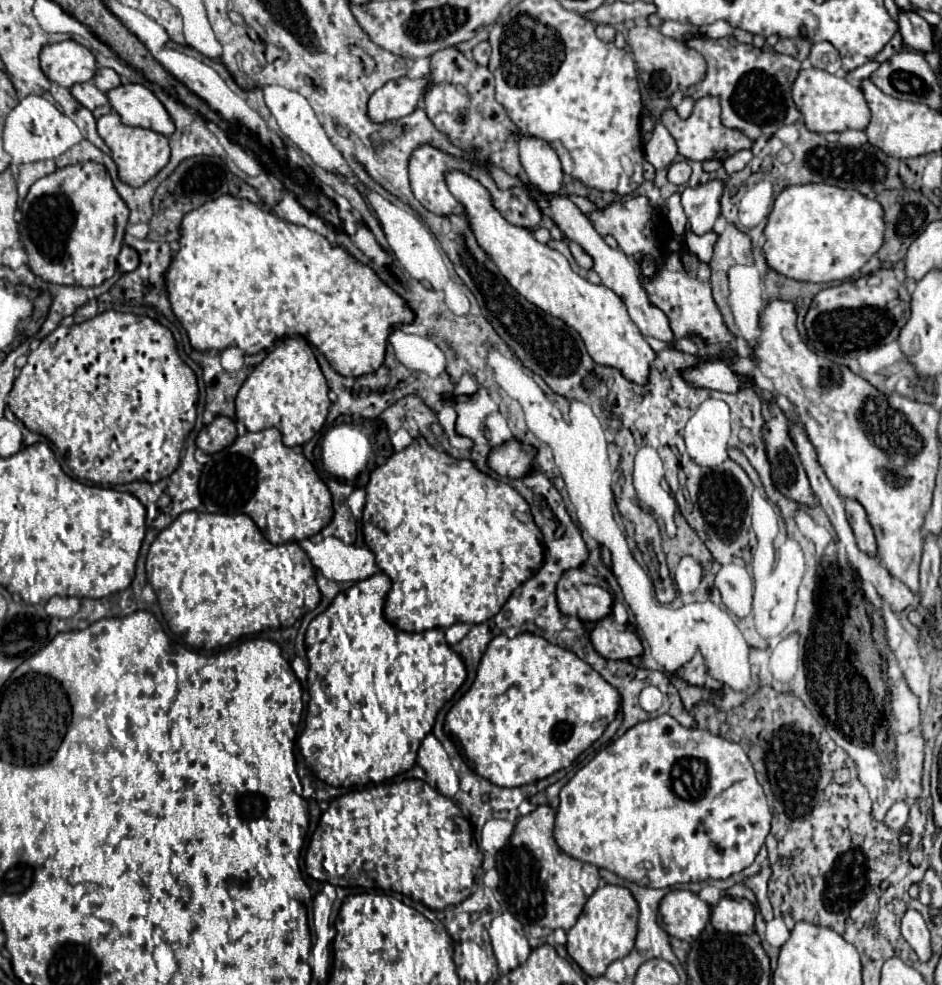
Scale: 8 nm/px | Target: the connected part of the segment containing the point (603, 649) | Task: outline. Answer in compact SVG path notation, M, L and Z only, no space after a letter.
M605 616L603 620L595 622L593 630L589 632L591 644L603 658L613 660L627 660L641 656L643 646L641 640L631 624L619 626L611 620L611 616Z

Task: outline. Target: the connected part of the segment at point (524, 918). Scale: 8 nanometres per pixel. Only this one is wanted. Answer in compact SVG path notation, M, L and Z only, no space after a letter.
M537 806L531 814L521 816L509 838L509 844L497 856L499 894L505 908L525 926L537 924L549 930L569 930L593 890L599 886L599 868L585 864L561 852L553 838L555 810L549 806Z

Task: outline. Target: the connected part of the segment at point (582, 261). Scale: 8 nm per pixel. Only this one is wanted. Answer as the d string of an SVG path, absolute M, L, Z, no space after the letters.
M571 242L569 248L571 248L571 254L573 254L575 262L577 262L581 268L585 268L585 270L591 270L591 268L593 268L593 258L591 258L577 242Z

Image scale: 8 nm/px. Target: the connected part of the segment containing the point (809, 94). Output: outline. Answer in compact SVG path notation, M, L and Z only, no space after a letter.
M817 68L801 70L797 80L793 82L791 96L793 96L797 110L803 116L807 130L817 132L817 134L843 132L847 128L863 130L871 118L865 96L861 94L861 88L849 84L843 76L835 76L835 74L829 74L825 70L817 70Z

